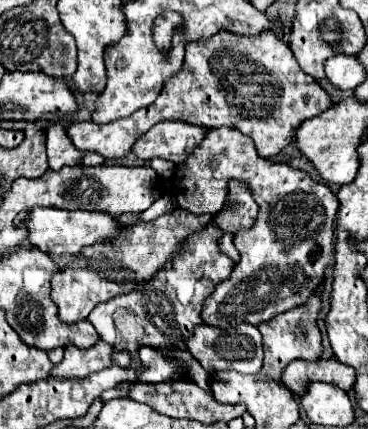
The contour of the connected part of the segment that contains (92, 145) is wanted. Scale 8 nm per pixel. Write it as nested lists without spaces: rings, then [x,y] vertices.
[[[219,32],[209,40],[187,44],[179,74],[165,82],[159,98],[135,114],[109,122],[71,122],[65,132],[77,150],[93,150],[105,158],[123,158],[139,136],[147,134],[159,120],[185,120],[207,128],[235,128],[253,138],[259,156],[269,158],[291,142],[295,126],[333,106],[327,90],[303,74],[291,48],[271,32],[255,38]]]

